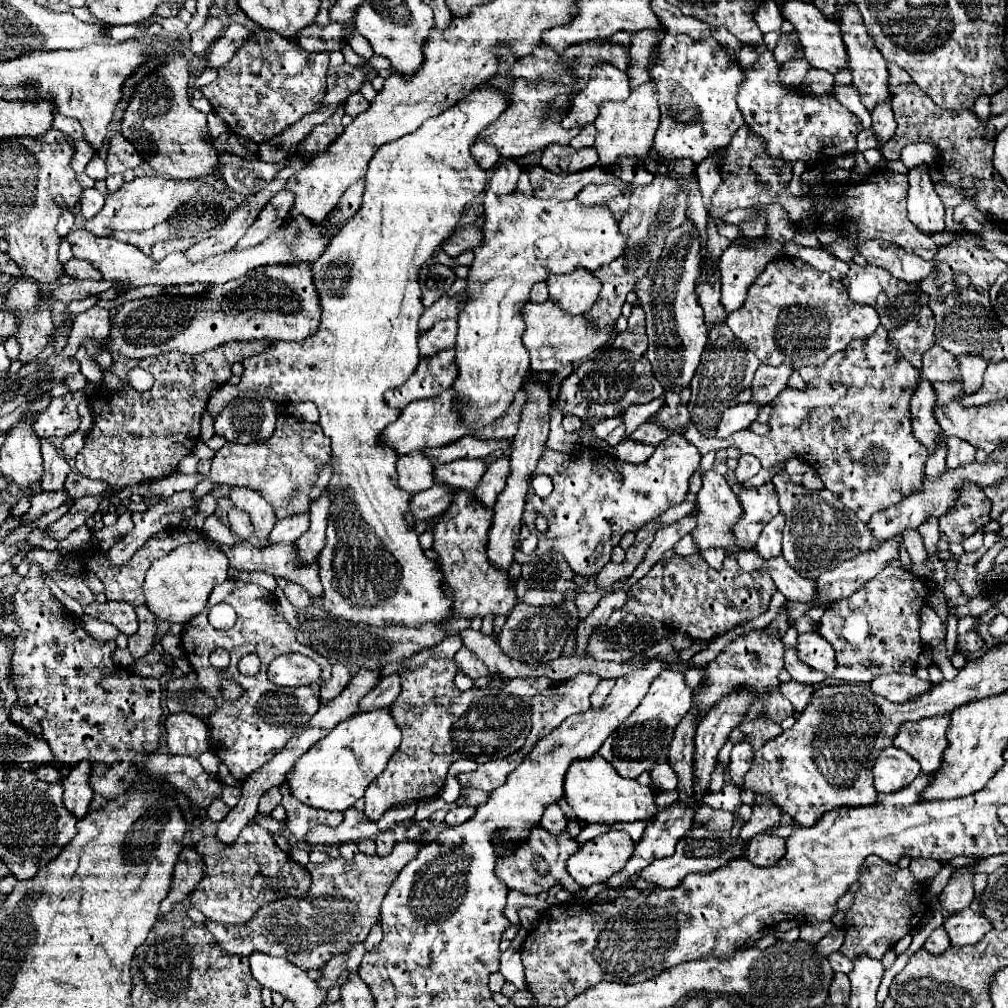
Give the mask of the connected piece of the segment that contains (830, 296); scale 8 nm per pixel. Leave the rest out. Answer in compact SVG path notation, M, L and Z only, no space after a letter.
M796 257L772 259L748 289L744 305L726 317L732 333L764 365L788 365L792 369L820 367L830 355L844 351L852 339L869 337L880 319L870 305L852 303L846 287Z

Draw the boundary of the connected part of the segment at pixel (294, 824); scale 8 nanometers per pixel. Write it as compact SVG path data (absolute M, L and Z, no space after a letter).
M288 785L280 787L282 793L282 807L286 809L286 827L292 831L292 835L298 841L304 841L306 831L316 825L316 823L326 823L326 825L338 825L344 819L342 811L326 811L326 809L316 809L310 805L304 805L296 797L292 797Z

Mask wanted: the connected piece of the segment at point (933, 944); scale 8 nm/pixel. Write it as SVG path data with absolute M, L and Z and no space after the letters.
M938 927L936 931L932 931L930 937L928 937L926 943L924 943L924 949L930 951L930 953L934 953L934 955L940 955L940 953L946 951L948 947L950 947L950 939L948 939L944 927Z

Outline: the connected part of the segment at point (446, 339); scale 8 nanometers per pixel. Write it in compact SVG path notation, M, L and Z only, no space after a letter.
M442 319L432 329L420 333L418 335L420 355L428 357L428 355L434 355L438 351L454 347L454 343L456 343L456 329L458 329L456 319Z

